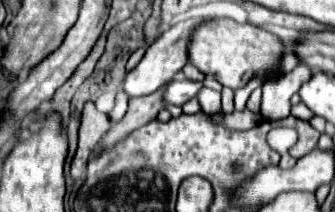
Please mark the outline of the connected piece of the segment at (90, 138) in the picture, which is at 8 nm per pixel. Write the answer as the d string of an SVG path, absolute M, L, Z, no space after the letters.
M87 102L83 106L81 112L81 126L79 126L79 146L77 146L77 154L71 162L71 176L81 176L81 172L85 170L93 148L97 146L97 142L101 140L101 136L111 128L111 120L107 114L99 112L95 108L93 102Z

